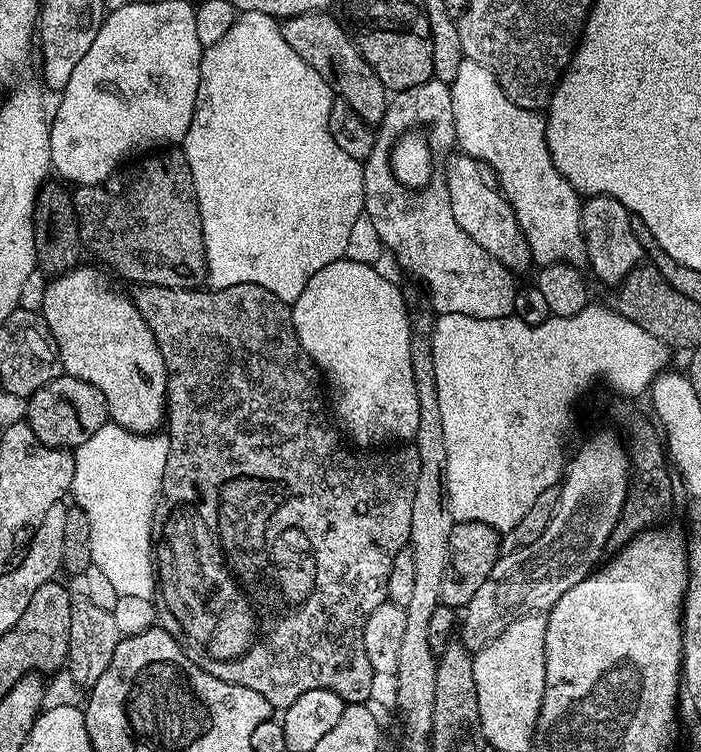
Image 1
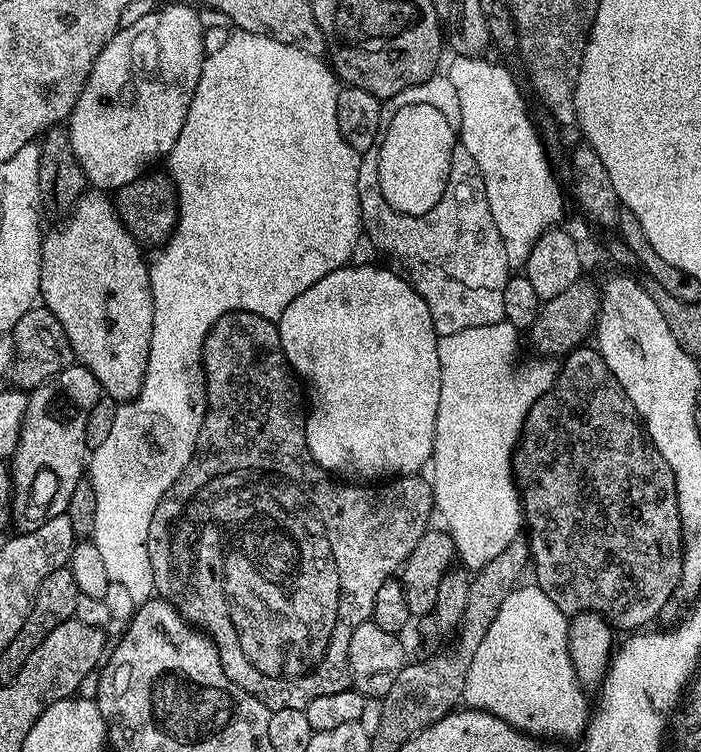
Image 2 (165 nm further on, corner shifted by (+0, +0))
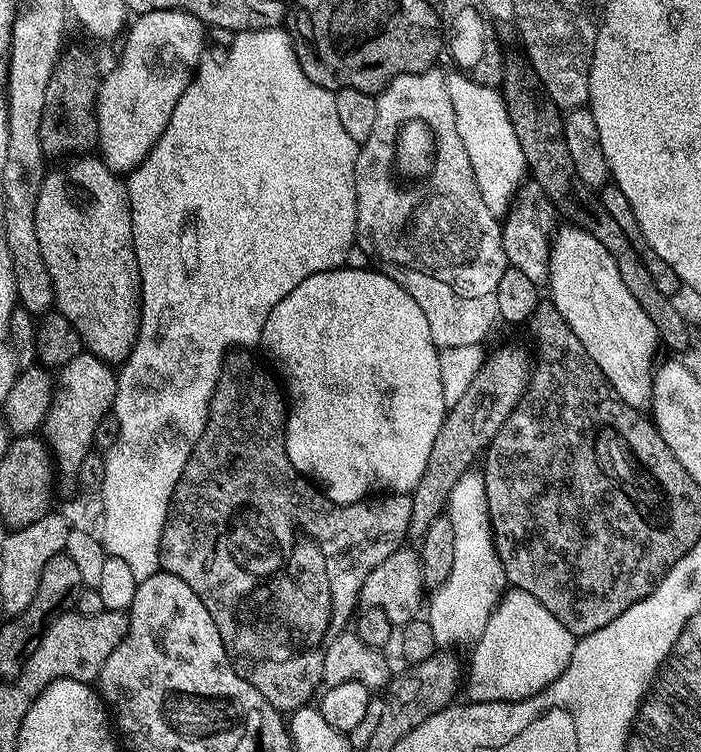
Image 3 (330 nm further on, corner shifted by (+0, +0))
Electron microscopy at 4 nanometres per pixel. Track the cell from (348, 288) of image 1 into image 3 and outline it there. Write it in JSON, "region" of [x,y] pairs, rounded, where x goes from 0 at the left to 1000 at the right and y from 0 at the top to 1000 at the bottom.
{"region":[[[486,354],[478,362],[442,364],[437,375],[425,375],[391,412],[385,412],[385,423],[374,434],[369,461],[394,483],[399,493],[404,520],[408,523],[408,557],[405,560],[405,597],[411,613],[429,633],[438,633],[447,644],[455,646],[462,658],[479,670],[511,670],[532,657],[582,657],[593,648],[596,636],[602,636],[602,625],[608,625],[608,609],[613,609],[613,597],[619,593],[619,580],[633,560],[636,539],[631,524],[631,497],[628,496],[628,468],[619,449],[613,449],[613,432],[608,428],[608,418],[562,375],[552,364],[529,355],[522,358],[499,358]]]}

